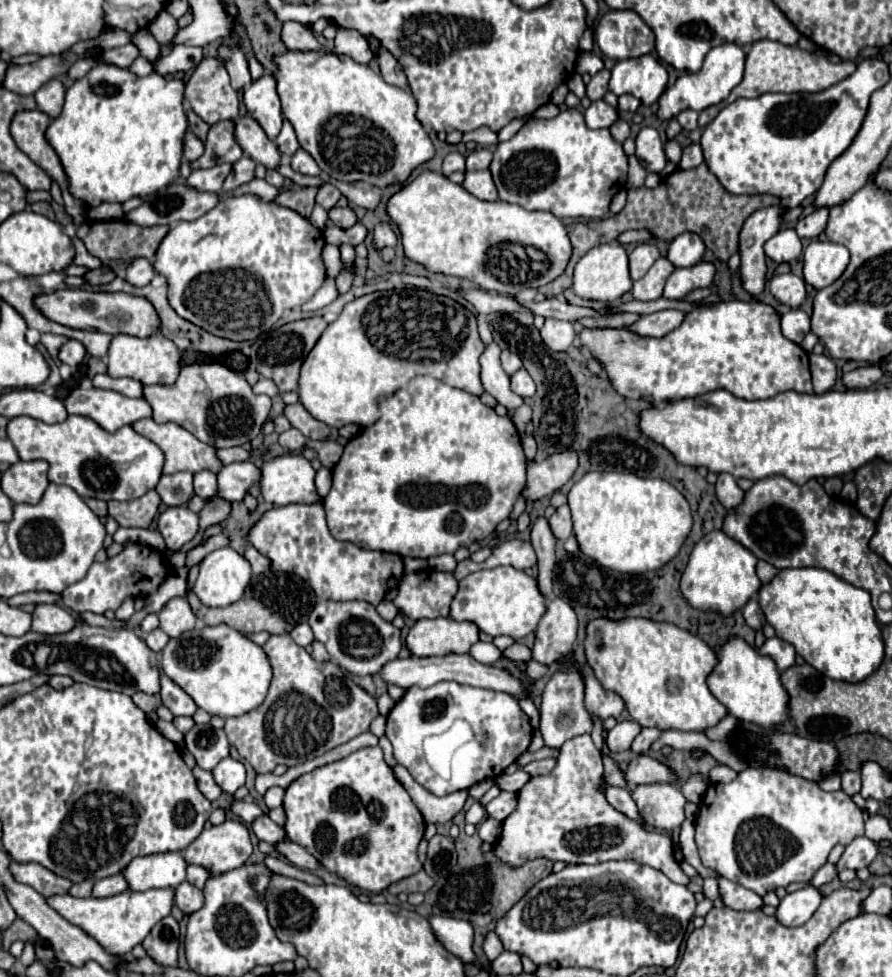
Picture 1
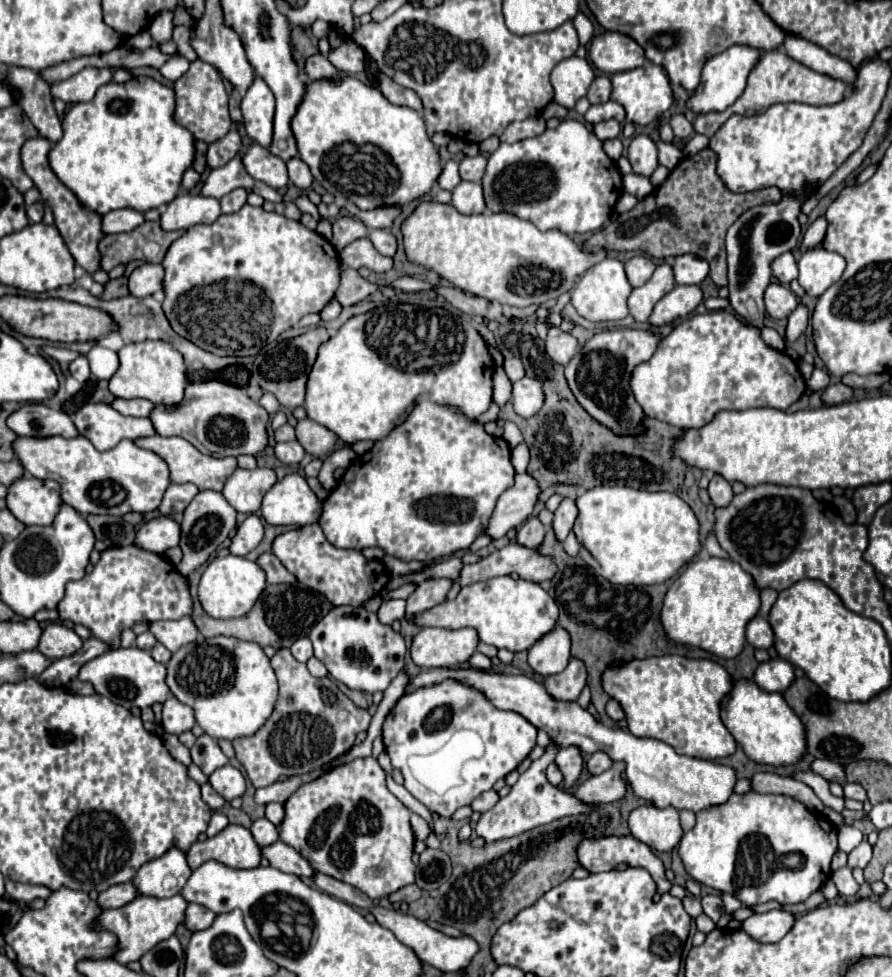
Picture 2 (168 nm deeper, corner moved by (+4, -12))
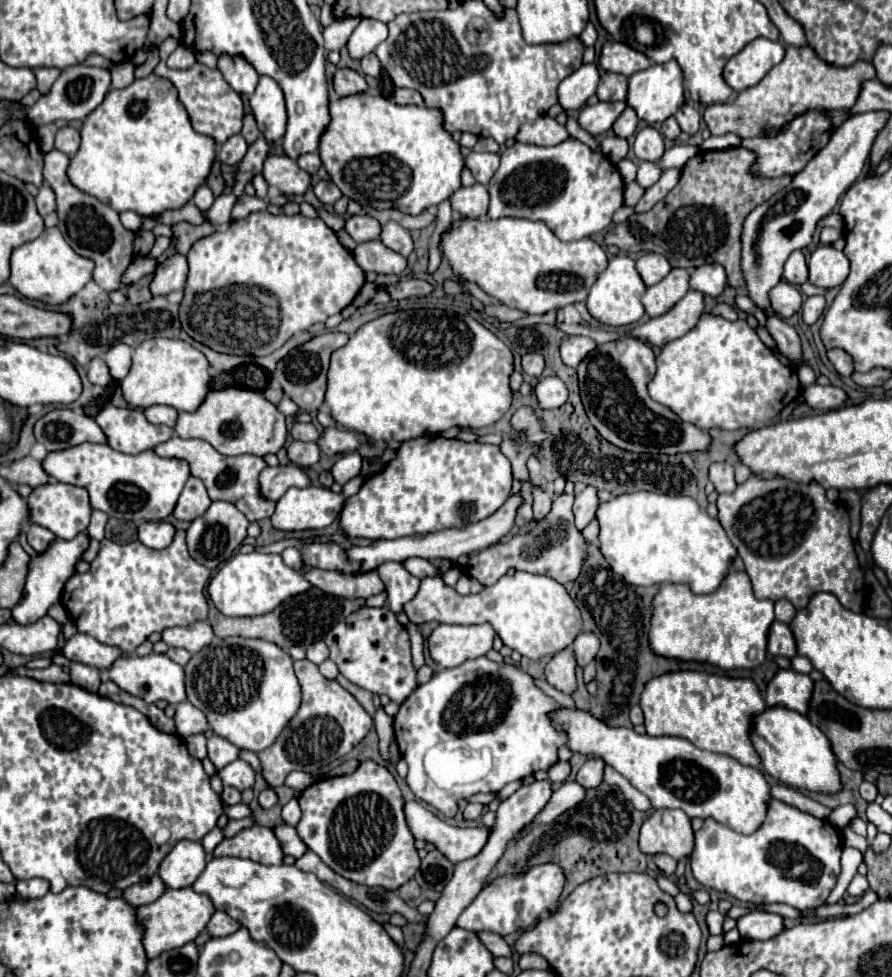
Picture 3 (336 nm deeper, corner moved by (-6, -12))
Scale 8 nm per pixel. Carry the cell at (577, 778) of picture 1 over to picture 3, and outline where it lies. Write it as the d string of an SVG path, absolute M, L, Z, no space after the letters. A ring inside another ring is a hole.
M654 854L652 860L656 862L656 866L658 866L658 870L662 874L666 874L666 876L672 876L674 874L674 870L676 870L676 860L674 858L670 858L666 854Z

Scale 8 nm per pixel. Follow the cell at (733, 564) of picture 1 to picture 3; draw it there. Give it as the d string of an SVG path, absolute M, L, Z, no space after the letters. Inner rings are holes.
M730 570L712 594L694 594L688 584L664 584L654 598L650 648L658 656L710 662L722 670L756 668L766 658L774 602L758 600L746 572Z

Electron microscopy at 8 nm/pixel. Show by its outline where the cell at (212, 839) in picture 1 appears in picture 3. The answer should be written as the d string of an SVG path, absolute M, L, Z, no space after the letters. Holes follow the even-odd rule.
M254 824L252 828L244 828L232 838L224 838L212 852L212 856L236 856L248 858L258 864L282 864L282 850L278 848L278 840L270 828Z

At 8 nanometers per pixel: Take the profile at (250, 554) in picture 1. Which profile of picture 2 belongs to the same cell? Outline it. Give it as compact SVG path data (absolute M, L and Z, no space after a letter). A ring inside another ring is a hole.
M266 552L258 558L258 564L266 570L268 576L268 584L278 584L278 582L286 582L286 584L296 584L296 576L292 572L288 572L282 562L272 554Z

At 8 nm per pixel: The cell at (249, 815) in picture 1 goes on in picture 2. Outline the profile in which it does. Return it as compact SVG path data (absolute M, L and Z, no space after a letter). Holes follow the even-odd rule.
M258 818L256 822L252 822L250 832L252 832L254 840L256 840L260 846L270 846L270 844L274 844L274 842L280 838L278 828L276 828L270 820L266 820L266 818Z

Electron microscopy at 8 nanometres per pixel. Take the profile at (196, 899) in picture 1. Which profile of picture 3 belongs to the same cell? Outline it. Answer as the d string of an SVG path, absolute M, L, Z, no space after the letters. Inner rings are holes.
M220 910L214 912L214 916L210 918L210 922L206 926L210 936L228 936L228 934L236 932L238 928L240 928L240 924L234 918L230 918L226 912L220 912Z

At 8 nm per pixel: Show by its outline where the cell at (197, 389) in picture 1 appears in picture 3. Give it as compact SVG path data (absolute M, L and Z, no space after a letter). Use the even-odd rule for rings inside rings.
M242 388L210 390L196 412L180 412L174 432L180 438L202 438L224 456L276 454L286 442L286 422L260 392Z

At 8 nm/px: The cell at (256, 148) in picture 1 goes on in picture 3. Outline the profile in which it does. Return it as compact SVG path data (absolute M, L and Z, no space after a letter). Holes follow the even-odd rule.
M270 154L266 158L262 176L270 186L276 186L286 196L300 196L310 188L310 174L304 172L296 160L288 156L274 156Z

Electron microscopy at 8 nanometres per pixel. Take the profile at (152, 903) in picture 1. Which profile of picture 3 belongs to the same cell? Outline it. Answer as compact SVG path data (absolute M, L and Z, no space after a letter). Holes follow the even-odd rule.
M180 888L180 890L166 890L156 902L138 906L136 908L136 920L144 928L142 944L148 958L156 958L166 950L180 948L186 942L192 942L208 924L210 916L214 912L214 904L208 896L194 892L192 888Z

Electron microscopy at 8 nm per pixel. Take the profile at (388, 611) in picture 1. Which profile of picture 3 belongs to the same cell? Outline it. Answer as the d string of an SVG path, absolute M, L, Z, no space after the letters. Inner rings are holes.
M398 562L382 564L378 568L378 574L388 590L388 604L386 606L394 614L400 614L404 604L416 596L418 588L420 588L420 580L414 578L410 572L406 572L404 566Z

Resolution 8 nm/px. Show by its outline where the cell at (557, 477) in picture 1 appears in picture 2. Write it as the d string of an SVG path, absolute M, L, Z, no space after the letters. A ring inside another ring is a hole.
M518 474L512 488L504 490L498 498L496 510L490 516L490 522L484 530L490 538L502 538L510 528L518 528L530 514L538 500L540 488L536 480L528 474Z

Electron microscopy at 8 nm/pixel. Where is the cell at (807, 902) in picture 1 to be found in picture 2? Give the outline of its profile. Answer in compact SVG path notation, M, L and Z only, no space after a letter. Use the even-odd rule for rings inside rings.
M772 910L766 914L752 914L742 922L742 930L756 942L780 942L792 924L794 916L790 912Z

